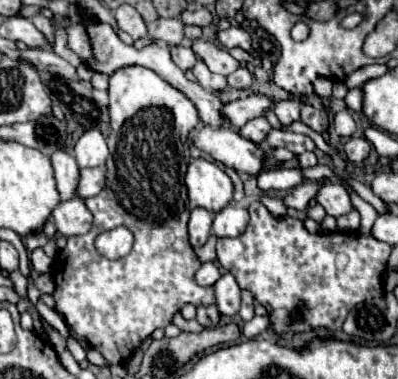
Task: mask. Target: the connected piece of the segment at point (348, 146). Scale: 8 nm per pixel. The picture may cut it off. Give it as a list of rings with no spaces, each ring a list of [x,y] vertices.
[[[351,137],[347,143],[345,143],[345,147],[343,147],[343,151],[345,151],[345,155],[347,155],[347,159],[351,161],[351,163],[355,163],[355,165],[359,165],[359,163],[363,163],[367,157],[369,157],[369,153],[371,153],[371,143],[365,139],[365,137]]]

